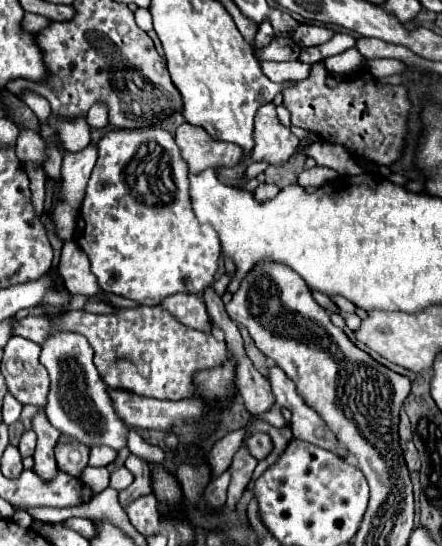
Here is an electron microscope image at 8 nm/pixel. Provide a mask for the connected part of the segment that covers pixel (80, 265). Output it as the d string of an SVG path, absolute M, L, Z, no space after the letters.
M73 240L63 244L61 262L57 268L65 280L65 288L71 294L93 296L93 294L101 292L97 278L93 276L93 272L89 268L89 258L83 254L83 250L79 250L79 246Z

